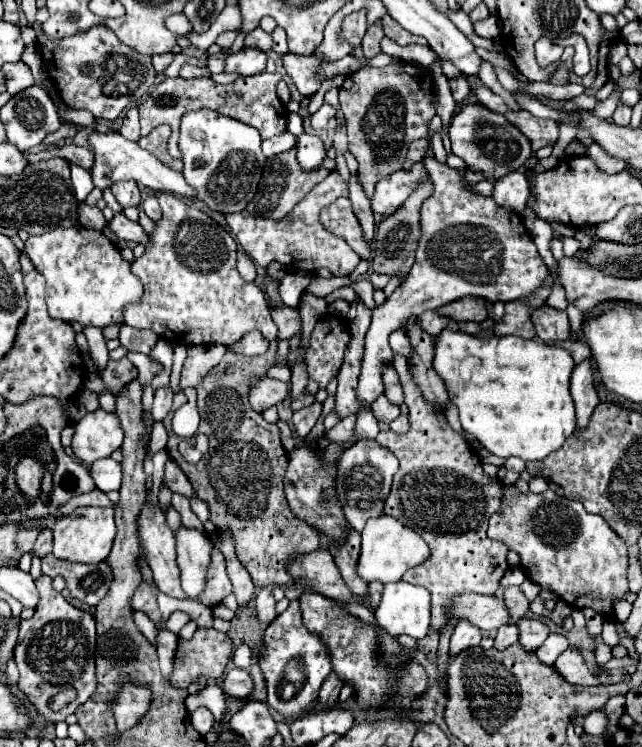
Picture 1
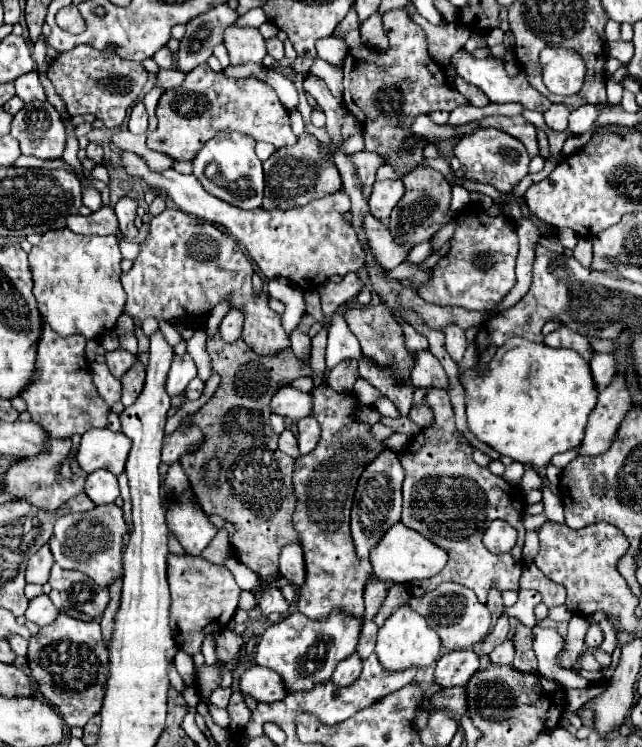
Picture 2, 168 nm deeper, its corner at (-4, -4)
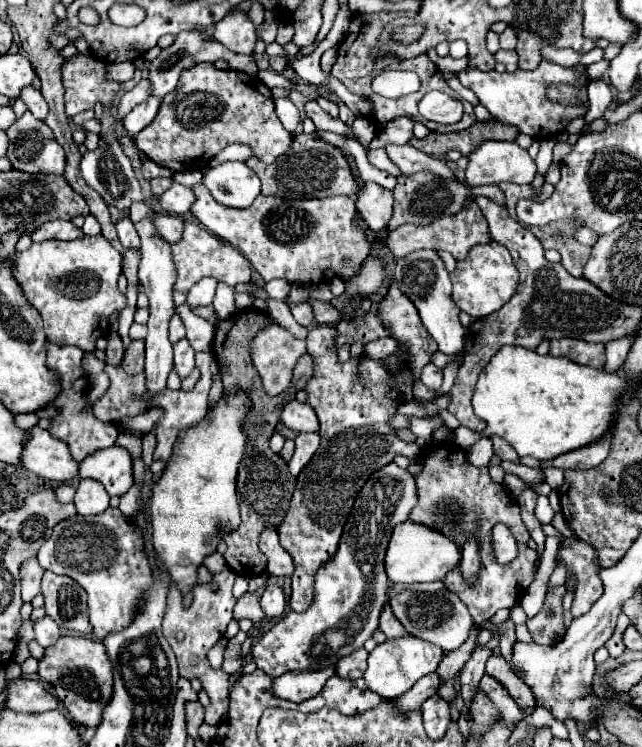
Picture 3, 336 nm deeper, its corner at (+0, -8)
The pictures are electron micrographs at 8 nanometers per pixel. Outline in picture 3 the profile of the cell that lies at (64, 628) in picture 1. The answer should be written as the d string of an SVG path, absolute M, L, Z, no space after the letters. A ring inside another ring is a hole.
M61 636L53 648L45 648L43 658L39 658L37 676L39 676L39 680L53 686L55 696L63 702L73 724L85 726L85 728L95 728L99 724L101 708L109 702L111 690L113 690L113 666L109 664L109 658L105 654L105 646L99 640L91 640L85 636Z

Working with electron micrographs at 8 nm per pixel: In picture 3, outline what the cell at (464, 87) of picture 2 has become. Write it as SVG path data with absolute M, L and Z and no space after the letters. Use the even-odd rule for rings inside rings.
M451 78L449 80L449 86L463 98L463 100L467 100L467 102L471 102L473 106L477 106L479 104L479 100L477 100L477 96L471 92L471 90L467 90L467 88L463 88L459 82L457 82L457 78Z

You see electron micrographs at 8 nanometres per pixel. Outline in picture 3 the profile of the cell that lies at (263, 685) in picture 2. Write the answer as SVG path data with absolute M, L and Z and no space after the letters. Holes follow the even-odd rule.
M335 668L325 670L313 670L313 672L285 672L283 676L273 678L271 692L277 698L299 702L307 700L309 696L315 696L329 676L335 674Z

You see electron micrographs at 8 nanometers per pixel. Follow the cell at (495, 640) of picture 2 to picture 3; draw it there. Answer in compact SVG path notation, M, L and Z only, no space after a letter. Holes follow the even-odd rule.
M479 644L479 646L473 650L471 658L467 660L467 664L465 664L465 668L463 668L463 674L461 674L461 696L463 696L465 704L471 702L473 692L475 692L475 688L479 686L481 676L485 674L485 662L487 662L487 658L489 658L491 654L493 654L491 648Z

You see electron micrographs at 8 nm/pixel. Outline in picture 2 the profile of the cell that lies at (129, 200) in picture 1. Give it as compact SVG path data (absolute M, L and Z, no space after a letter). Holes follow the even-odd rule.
M125 196L117 202L117 206L113 208L115 214L117 214L117 220L119 220L119 230L123 232L123 236L127 240L135 240L139 230L135 228L133 220L137 216L137 202L131 198L131 196Z

